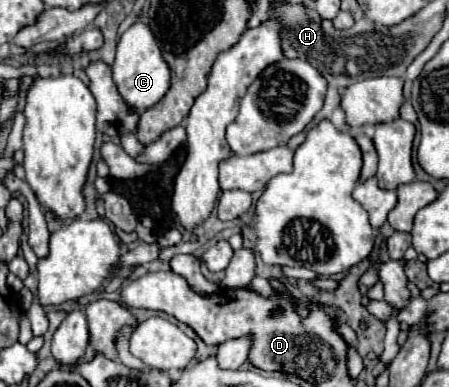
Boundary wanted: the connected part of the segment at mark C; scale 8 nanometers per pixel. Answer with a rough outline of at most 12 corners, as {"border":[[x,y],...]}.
{"border":[[146,23],[120,37],[112,75],[144,113],[166,95],[170,67]]}

